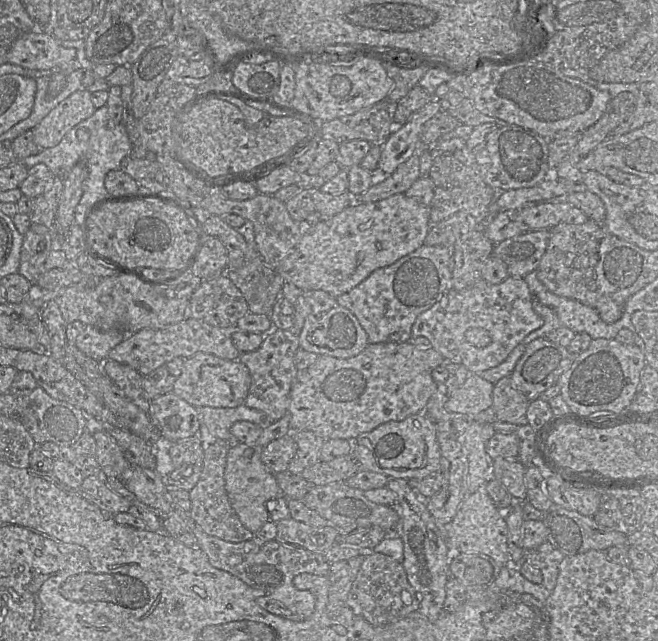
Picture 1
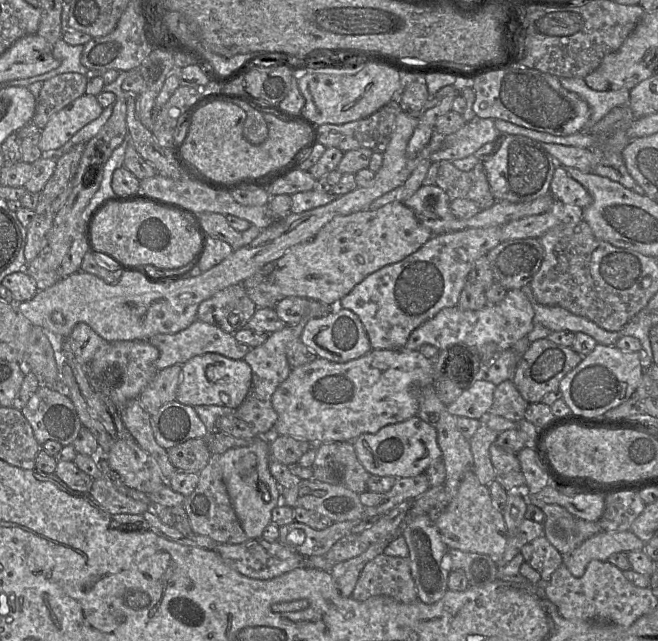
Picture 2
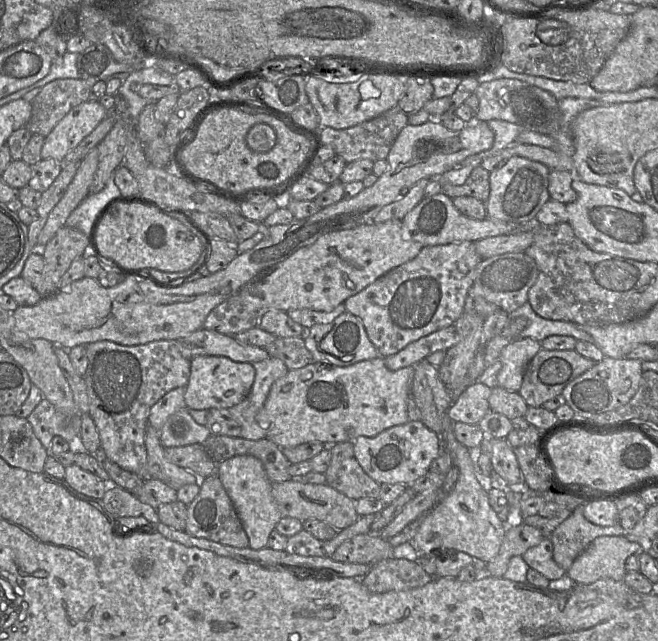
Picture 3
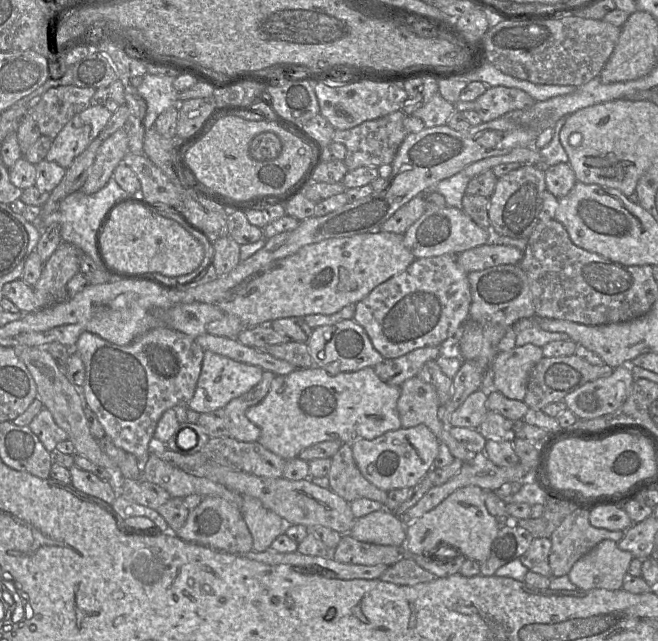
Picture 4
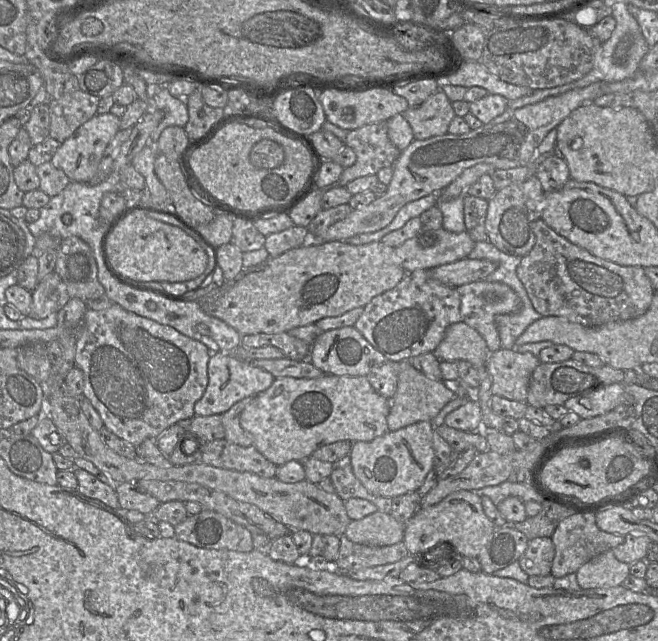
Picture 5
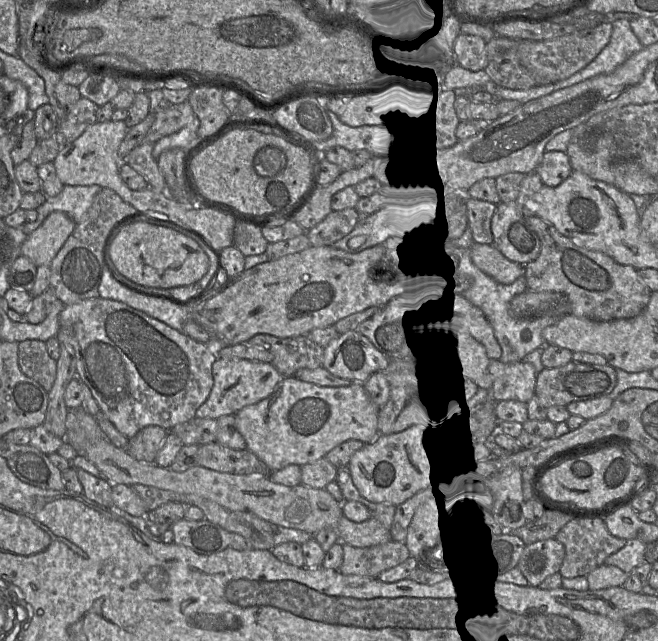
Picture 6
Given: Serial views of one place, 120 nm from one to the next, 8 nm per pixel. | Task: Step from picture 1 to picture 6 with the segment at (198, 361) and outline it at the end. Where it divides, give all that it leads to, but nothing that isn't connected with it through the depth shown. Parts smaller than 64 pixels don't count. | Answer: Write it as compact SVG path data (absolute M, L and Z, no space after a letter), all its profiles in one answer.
M217 358L212 366L213 388L207 400L197 409L197 418L218 419L236 414L248 405L269 397L283 376L272 363L249 361L240 358Z

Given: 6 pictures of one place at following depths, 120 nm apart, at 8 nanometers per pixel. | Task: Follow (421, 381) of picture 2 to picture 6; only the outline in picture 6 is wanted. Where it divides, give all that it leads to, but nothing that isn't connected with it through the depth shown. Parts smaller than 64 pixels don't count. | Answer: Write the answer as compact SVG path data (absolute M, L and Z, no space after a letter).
M294 376L283 377L269 397L238 411L235 414L235 424L246 441L247 449L273 472L292 464L304 466L313 463L349 440L358 440L364 444L372 443L379 435L379 408L370 399L363 383L352 382L346 387L322 387L298 380Z

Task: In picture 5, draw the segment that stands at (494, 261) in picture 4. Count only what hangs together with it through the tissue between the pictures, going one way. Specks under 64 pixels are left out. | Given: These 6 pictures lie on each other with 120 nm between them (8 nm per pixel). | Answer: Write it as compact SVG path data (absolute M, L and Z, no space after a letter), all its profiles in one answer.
M469 257L434 267L429 276L445 285L459 287L471 282L485 280L497 268L497 264L483 259Z

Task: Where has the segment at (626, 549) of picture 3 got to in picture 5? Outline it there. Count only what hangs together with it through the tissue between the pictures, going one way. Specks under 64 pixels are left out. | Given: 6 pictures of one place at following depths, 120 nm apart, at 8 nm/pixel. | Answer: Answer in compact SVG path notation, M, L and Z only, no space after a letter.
M612 550L594 557L576 572L582 589L609 588L622 585L630 575L630 565L619 561Z

